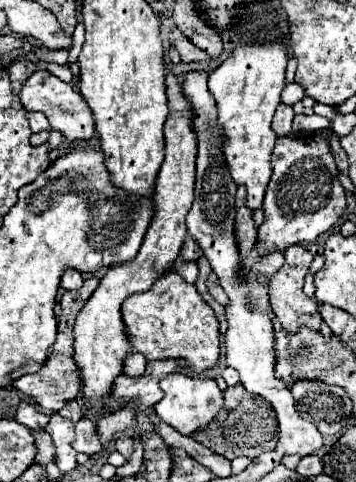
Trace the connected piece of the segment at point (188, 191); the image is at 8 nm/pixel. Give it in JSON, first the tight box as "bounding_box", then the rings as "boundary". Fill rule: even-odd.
{"bounding_box":[74,68,196,408],"boundary":[[[166,68],[166,96],[170,114],[164,124],[166,136],[166,158],[160,168],[156,180],[156,194],[154,202],[154,216],[150,228],[144,236],[138,256],[132,262],[122,262],[108,268],[106,276],[100,280],[100,286],[94,290],[90,300],[80,310],[76,324],[74,324],[74,360],[78,364],[82,376],[82,392],[88,406],[100,408],[110,404],[114,408],[120,406],[120,400],[114,400],[110,394],[112,382],[116,376],[122,374],[122,362],[130,354],[130,342],[124,334],[124,322],[120,316],[122,302],[134,292],[146,292],[160,278],[168,266],[172,266],[178,258],[178,250],[188,234],[186,230],[186,214],[194,200],[194,176],[196,176],[196,134],[192,132],[192,104],[184,98],[182,86],[174,76],[172,68]]]}

